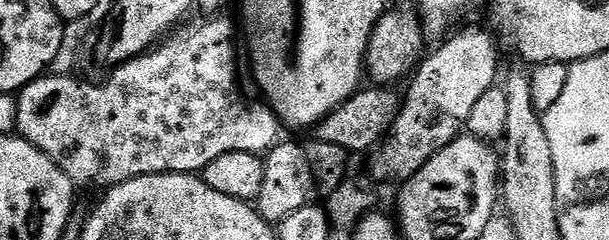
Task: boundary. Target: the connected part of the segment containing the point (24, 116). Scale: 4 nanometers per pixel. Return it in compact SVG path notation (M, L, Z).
M224 16L204 17L208 18L181 25L171 37L161 41L158 48L115 67L105 86L79 82L73 76L58 73L53 73L52 78L34 79L19 91L16 101L19 137L59 160L60 167L80 188L95 182L111 188L143 174L196 174L223 153L246 152L260 156L271 150L281 141L282 123L260 93L250 69L249 55L245 47L244 50L240 47L235 24L228 18L220 18Z

